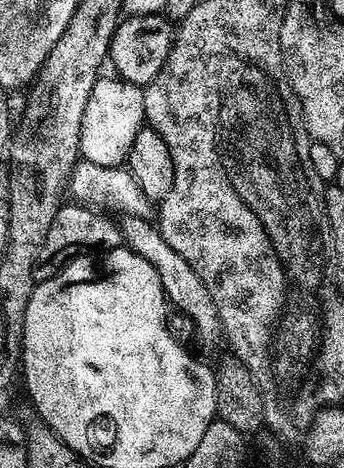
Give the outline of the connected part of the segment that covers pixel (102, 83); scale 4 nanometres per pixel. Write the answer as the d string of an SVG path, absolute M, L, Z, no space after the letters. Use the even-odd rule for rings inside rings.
M102 77L97 80L87 109L83 109L80 158L87 163L120 167L129 158L129 150L141 128L146 126L143 109L144 90L120 77Z

